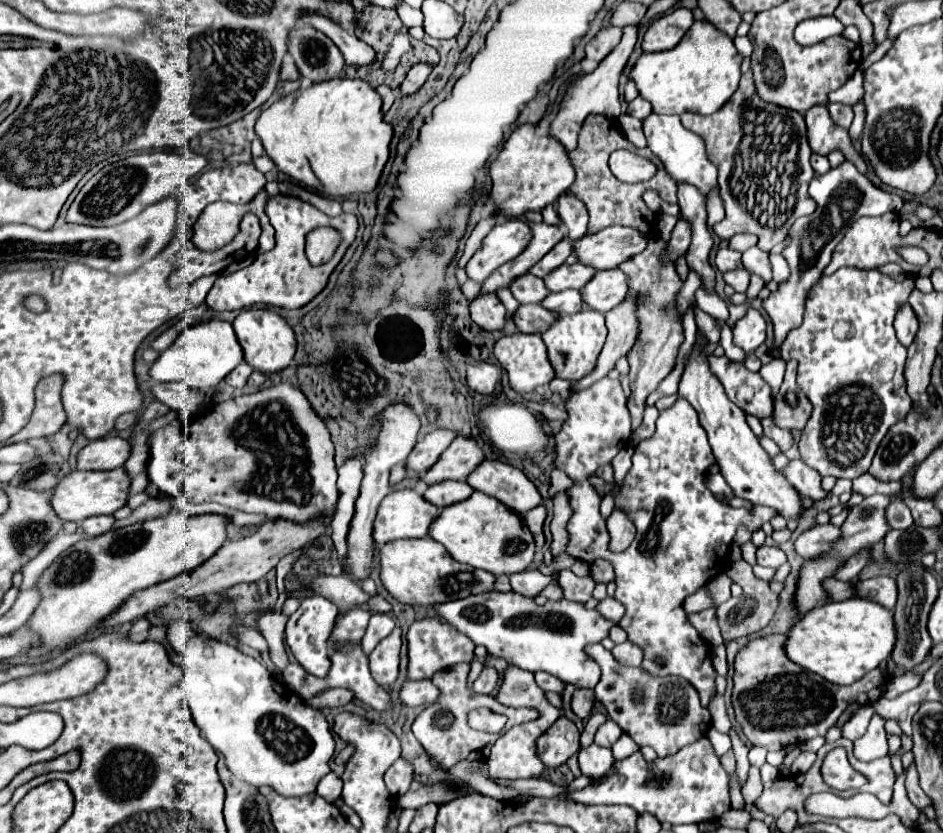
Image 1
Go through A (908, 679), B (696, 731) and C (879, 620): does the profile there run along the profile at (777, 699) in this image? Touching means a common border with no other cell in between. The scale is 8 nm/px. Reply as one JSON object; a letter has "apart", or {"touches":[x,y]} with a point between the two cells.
{"A":{"touches":[884,685]},"B":"apart","C":{"touches":[819,674]}}

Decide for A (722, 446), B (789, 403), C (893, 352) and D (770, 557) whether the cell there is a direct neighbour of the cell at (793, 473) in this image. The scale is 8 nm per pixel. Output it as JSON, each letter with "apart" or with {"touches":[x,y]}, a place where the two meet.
{"A":{"touches":[789,482]},"B":"apart","C":{"touches":[810,467]},"D":"apart"}

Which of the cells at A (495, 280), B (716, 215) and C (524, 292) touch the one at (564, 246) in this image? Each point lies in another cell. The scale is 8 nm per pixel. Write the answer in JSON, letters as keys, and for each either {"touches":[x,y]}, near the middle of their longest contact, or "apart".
{"A":{"touches":[546,253]},"B":"apart","C":{"touches":[534,275]}}

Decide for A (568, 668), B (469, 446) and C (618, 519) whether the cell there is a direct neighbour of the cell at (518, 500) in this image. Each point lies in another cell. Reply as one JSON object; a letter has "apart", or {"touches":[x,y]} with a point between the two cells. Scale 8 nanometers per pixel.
{"A":"apart","B":{"touches":[474,469]},"C":"apart"}

